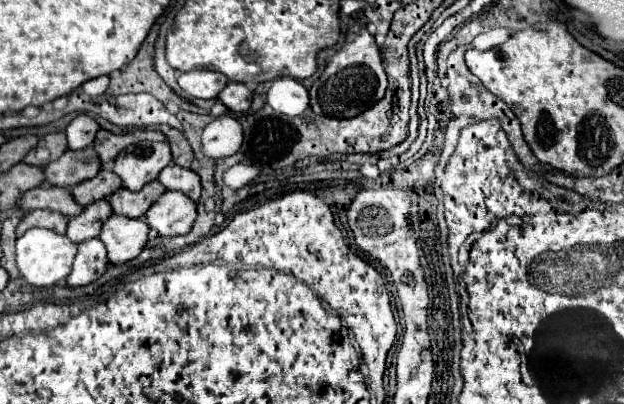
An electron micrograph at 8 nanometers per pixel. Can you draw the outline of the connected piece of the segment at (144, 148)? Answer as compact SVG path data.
M141 141L129 145L115 159L113 173L123 181L123 187L129 191L139 191L145 183L155 181L157 175L171 163L171 149L167 143Z

